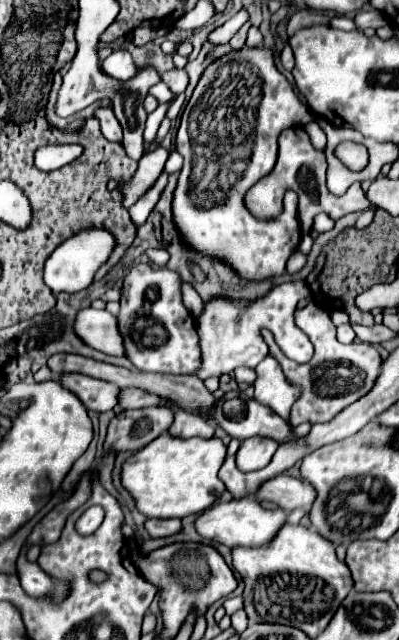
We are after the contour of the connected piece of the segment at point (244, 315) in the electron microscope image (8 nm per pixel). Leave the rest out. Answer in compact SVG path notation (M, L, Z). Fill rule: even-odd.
M297 281L283 283L273 287L265 297L255 301L241 301L229 297L213 297L205 303L203 313L195 319L199 333L199 349L203 353L203 365L199 367L197 377L209 379L219 377L223 373L233 373L237 367L255 369L267 357L267 343L261 337L261 327L269 327L275 333L277 345L287 353L289 359L307 363L312 358L314 348L309 338L293 323L293 311L297 309L299 299L309 295L309 287L297 287Z

